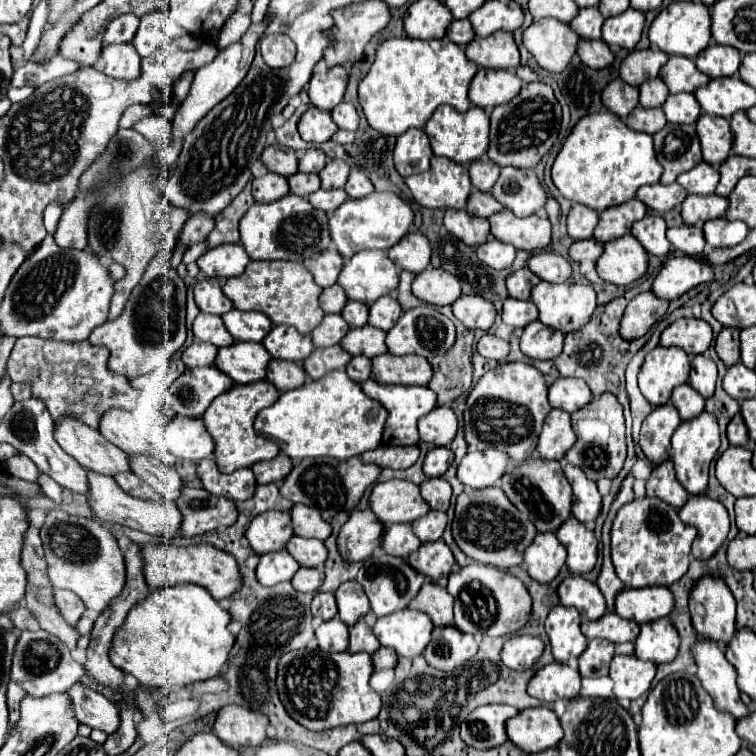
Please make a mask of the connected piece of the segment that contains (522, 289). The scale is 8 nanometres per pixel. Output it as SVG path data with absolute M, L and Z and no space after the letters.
M528 268L516 270L514 274L510 274L506 278L506 286L508 286L510 296L518 298L518 300L530 300L530 292L538 282L540 282L540 278L536 274L532 274Z

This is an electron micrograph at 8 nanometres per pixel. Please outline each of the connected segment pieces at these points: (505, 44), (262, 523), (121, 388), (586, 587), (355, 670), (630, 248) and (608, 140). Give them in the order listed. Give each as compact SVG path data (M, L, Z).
M496 32L488 38L474 38L466 46L466 56L484 68L518 68L520 52L510 32Z
M262 512L250 522L246 540L250 548L260 556L286 548L292 534L292 518L288 512Z
M18 338L12 354L8 358L8 374L12 378L12 382L26 382L32 386L32 396L44 400L46 410L50 412L50 416L54 418L54 422L58 424L64 416L72 416L84 424L88 424L90 428L98 430L100 418L112 410L132 410L136 400L138 400L138 390L130 386L130 380L122 374L116 374L108 368L108 350L104 346L94 346L90 342L76 342L76 344L66 344L66 342L50 342L44 338Z
M568 576L558 586L558 596L560 604L576 608L582 620L598 620L606 614L606 602L600 588L582 576Z
M292 650L280 658L278 664L278 694L280 700L286 708L286 712L296 718L302 726L308 730L320 732L320 730L330 730L336 726L348 726L348 724L362 724L368 720L374 720L380 712L380 696L370 688L370 676L374 672L372 656L366 652L340 652L340 654L330 654L322 650Z
M632 234L604 244L604 254L596 264L598 276L616 286L628 286L636 282L646 274L646 270L648 254Z
M604 110L578 120L554 160L552 180L566 200L602 212L632 200L644 184L658 184L662 172L652 136L630 130L616 114Z

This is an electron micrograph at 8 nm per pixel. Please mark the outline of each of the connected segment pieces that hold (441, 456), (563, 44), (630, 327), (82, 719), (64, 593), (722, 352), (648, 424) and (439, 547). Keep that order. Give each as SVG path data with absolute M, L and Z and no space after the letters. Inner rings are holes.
M432 448L424 458L424 474L428 478L440 478L446 474L454 462L454 452L450 448Z
M540 18L530 24L530 28L524 30L524 46L528 52L536 58L536 62L552 72L562 72L572 56L576 54L580 36L564 22L556 18Z
M654 292L638 294L628 306L622 318L622 338L634 340L644 336L668 310L670 302L658 298Z
M74 684L70 688L70 696L80 724L98 728L106 734L114 734L118 730L120 710L118 706L114 706L114 702L102 698L102 694L94 694L92 690L86 690L86 686L82 684Z
M56 590L54 598L56 598L56 606L60 608L60 612L66 618L66 622L70 622L74 626L82 618L82 614L86 610L82 600L70 590Z
M722 328L722 332L716 338L716 354L718 358L730 368L734 364L740 362L740 354L738 354L738 334L740 330L730 330L730 328Z
M662 406L662 410L652 410L646 422L642 422L638 446L652 464L662 464L670 458L670 438L680 426L678 412L672 406Z
M436 540L422 544L414 554L410 554L408 562L410 566L414 566L414 570L428 576L432 582L438 582L442 576L448 578L456 560L452 556L452 550L446 546L446 542Z

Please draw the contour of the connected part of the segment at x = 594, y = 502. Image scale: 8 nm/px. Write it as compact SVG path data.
M564 464L564 474L574 490L574 502L572 502L572 516L580 522L592 522L598 518L602 510L602 496L596 488L596 482L586 478L582 468Z

